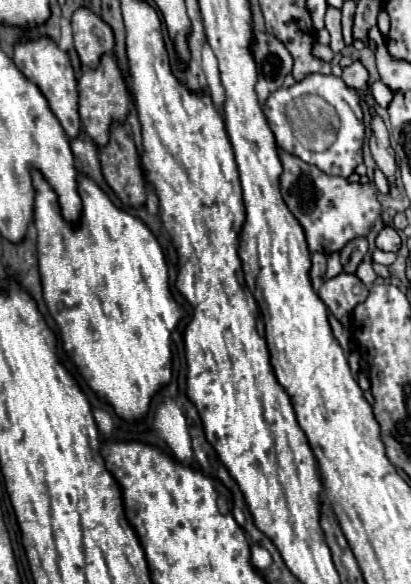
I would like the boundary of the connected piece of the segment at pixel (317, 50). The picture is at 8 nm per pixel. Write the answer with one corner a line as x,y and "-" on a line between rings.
320,42
314,43
312,54
316,58
323,60
325,62
330,62
334,57
334,53
331,50
331,48
328,45
320,44

